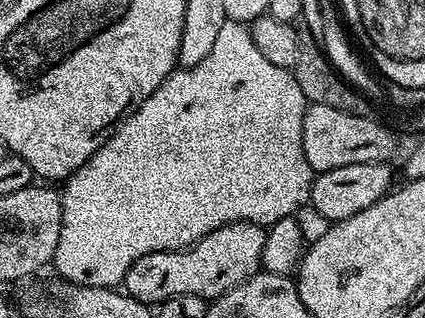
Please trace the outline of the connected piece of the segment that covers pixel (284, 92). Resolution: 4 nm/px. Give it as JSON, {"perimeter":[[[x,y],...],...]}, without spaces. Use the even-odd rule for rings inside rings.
{"perimeter":[[[228,21],[219,29],[219,38],[211,53],[199,61],[194,67],[174,69],[168,77],[143,101],[137,111],[133,111],[126,119],[117,124],[111,138],[92,155],[84,165],[68,179],[60,188],[63,205],[63,225],[59,229],[59,245],[53,254],[53,263],[62,275],[65,283],[77,283],[81,287],[112,287],[124,284],[127,269],[139,261],[139,257],[159,253],[160,251],[179,251],[192,247],[207,233],[219,229],[228,223],[260,223],[268,225],[295,216],[299,229],[303,232],[306,244],[311,244],[327,233],[331,226],[329,219],[323,217],[309,203],[309,190],[313,187],[314,171],[307,165],[307,157],[303,153],[303,117],[307,100],[303,89],[299,89],[299,81],[295,81],[292,70],[279,65],[271,65],[263,53],[255,46],[253,32],[246,24]]]}

